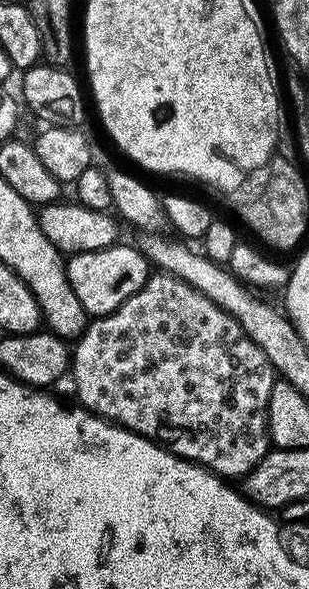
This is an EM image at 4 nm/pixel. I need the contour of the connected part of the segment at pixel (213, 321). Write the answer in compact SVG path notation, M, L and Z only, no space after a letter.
M161 271L151 272L150 278L144 283L144 287L140 291L136 291L136 295L132 295L132 299L124 299L124 303L120 303L120 307L116 307L116 311L112 311L108 315L103 317L93 318L87 324L86 330L83 331L72 345L72 378L74 377L74 393L77 404L81 408L86 409L90 413L95 413L98 417L103 417L105 421L112 421L116 425L122 426L122 428L132 431L136 435L146 437L150 441L155 441L156 444L162 445L170 453L175 453L177 457L182 457L186 461L195 461L197 465L203 465L205 469L210 469L212 472L218 474L219 477L227 479L241 479L248 475L248 471L252 471L252 467L256 467L256 463L260 463L260 459L264 459L264 455L269 453L272 446L270 443L270 432L268 431L268 399L272 395L272 387L276 380L276 374L272 363L268 363L268 355L264 355L264 351L260 347L256 347L256 343L252 343L252 339L248 339L248 335L244 331L244 327L233 317L228 315L226 309L216 307L216 303L212 303L212 299L208 299L208 295L202 294L196 289L185 282L183 278L177 278L172 273L166 273Z

